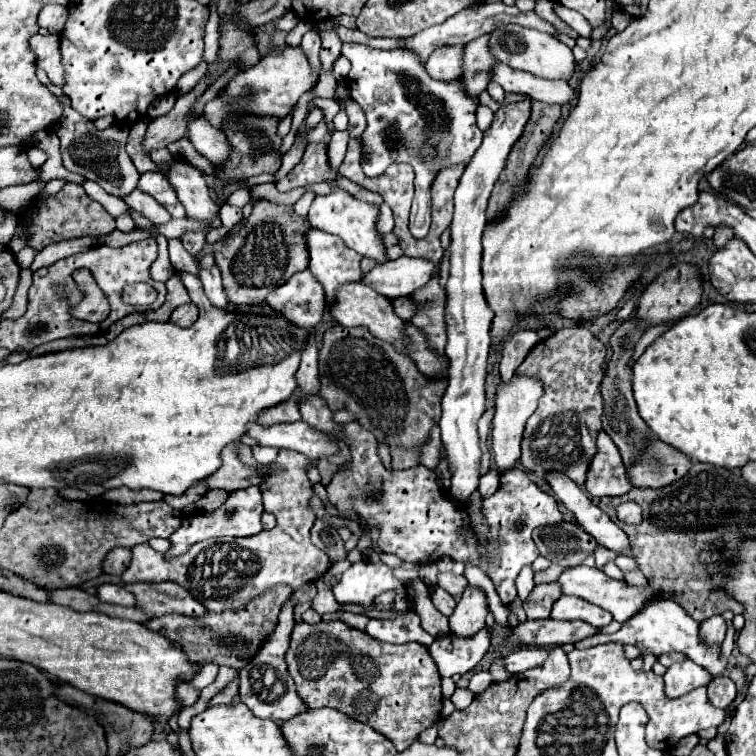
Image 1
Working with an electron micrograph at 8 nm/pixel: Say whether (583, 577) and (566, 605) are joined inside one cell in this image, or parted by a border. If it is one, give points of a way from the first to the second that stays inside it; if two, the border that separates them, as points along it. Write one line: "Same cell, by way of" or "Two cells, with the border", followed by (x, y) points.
Two cells, with the border (562, 595), (575, 595), (609, 612)

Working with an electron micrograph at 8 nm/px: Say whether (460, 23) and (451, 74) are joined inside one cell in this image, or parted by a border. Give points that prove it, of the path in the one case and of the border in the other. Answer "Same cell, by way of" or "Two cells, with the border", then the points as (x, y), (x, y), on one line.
Two cells, with the border (425, 63), (431, 57), (431, 54), (433, 54), (433, 52), (435, 50), (438, 50), (440, 47), (464, 46)

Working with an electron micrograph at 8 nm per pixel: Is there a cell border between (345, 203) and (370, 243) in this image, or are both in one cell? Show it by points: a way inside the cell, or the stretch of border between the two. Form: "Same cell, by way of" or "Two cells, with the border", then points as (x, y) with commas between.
Same cell, by way of (365, 221)

